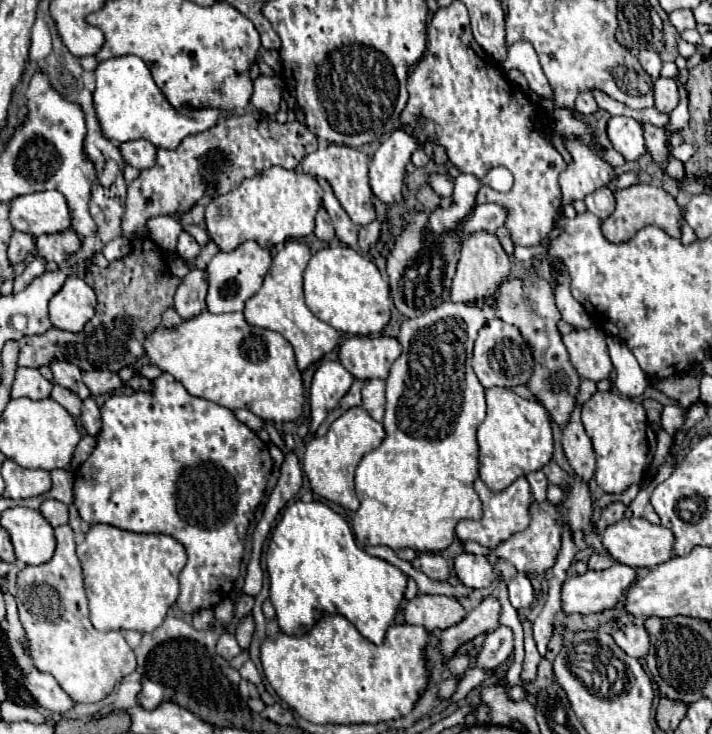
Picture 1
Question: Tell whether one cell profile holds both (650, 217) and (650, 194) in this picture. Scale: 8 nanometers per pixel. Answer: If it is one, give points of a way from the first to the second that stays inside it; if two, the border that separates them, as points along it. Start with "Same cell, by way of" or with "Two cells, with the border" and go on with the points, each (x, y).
Same cell, by way of (650, 206)

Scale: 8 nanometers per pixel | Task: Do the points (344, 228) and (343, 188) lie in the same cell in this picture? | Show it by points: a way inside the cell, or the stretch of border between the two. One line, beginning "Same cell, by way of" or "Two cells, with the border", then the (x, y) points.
Two cells, with the border (321, 179), (329, 183), (341, 207), (349, 215), (349, 219), (359, 227)

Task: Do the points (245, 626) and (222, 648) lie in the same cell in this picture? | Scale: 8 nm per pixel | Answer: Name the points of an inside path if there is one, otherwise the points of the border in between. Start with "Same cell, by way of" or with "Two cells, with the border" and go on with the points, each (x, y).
Two cells, with the border (232, 631), (235, 636), (235, 639), (237, 639), (239, 647), (242, 649), (242, 652)

